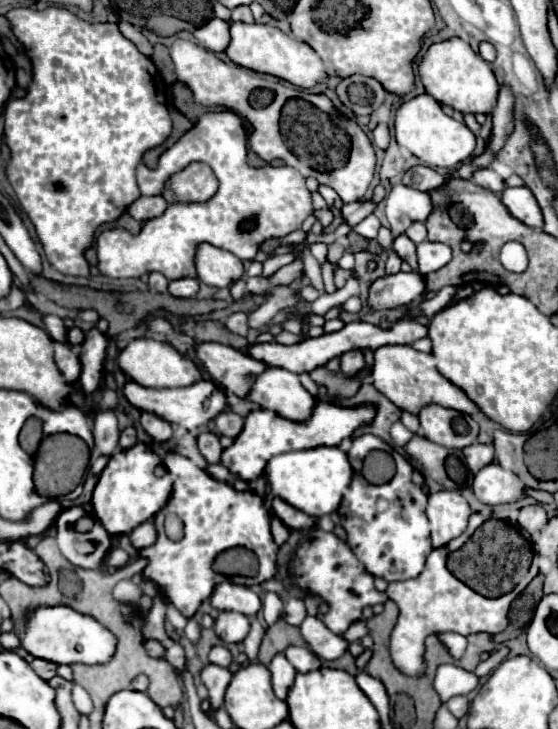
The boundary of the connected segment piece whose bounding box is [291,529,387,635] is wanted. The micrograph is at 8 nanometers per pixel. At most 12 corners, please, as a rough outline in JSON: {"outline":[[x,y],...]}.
{"outline":[[311,529],[293,555],[303,591],[329,603],[343,635],[365,605],[387,601],[347,543]]}

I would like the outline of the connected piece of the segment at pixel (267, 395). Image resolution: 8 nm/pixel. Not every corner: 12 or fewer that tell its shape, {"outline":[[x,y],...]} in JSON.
{"outline":[[281,367],[255,375],[247,399],[305,421],[315,397]]}

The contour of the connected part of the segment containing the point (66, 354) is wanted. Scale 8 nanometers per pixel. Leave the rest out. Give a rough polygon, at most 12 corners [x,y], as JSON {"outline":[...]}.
{"outline":[[55,343],[55,363],[67,383],[81,373],[79,357],[67,343]]}

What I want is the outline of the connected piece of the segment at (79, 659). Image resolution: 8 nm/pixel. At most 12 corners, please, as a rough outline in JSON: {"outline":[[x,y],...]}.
{"outline":[[67,605],[23,619],[21,647],[53,663],[107,663],[115,635]]}

